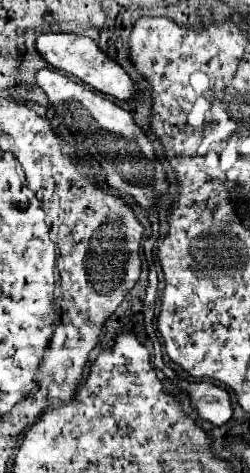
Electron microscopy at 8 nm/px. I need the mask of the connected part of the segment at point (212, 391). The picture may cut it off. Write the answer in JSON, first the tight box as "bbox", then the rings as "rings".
{"bbox":[186,381,232,426],"rings":[[[190,381],[192,385],[186,385],[192,393],[192,405],[198,409],[200,417],[208,419],[215,426],[222,426],[232,417],[232,399],[230,393],[222,387],[216,387],[212,383],[198,383]]]}

